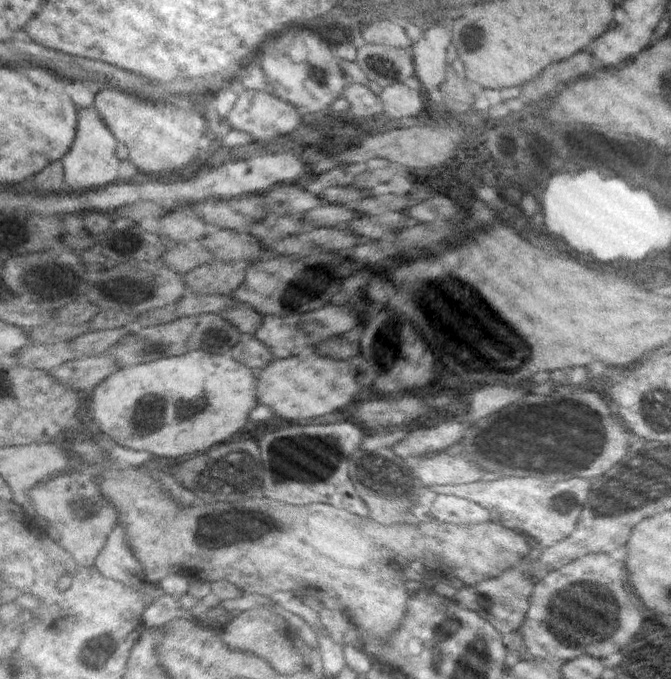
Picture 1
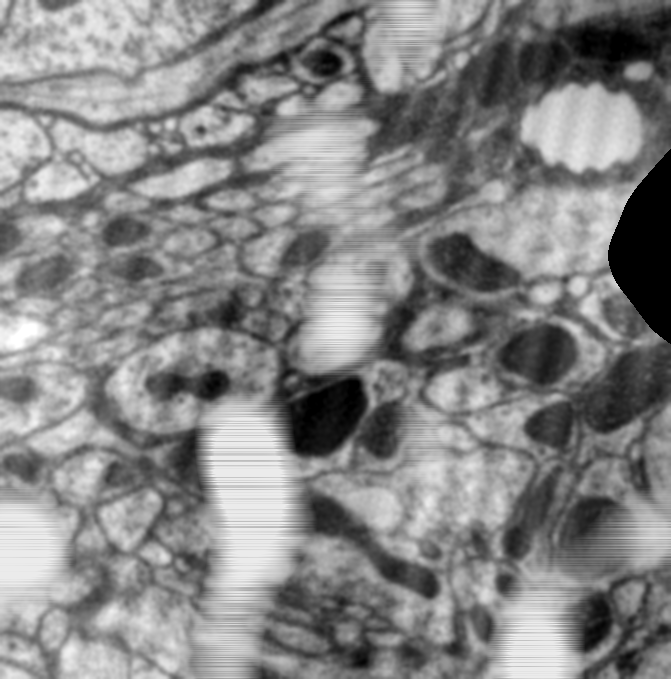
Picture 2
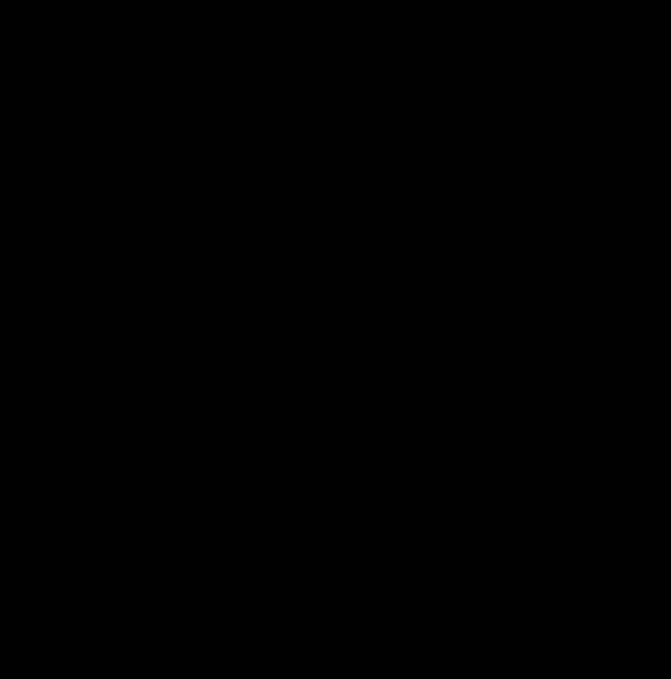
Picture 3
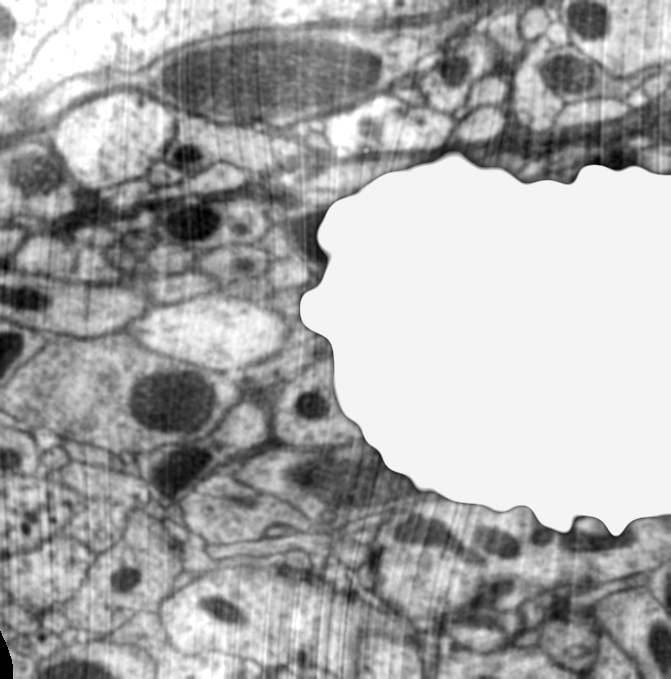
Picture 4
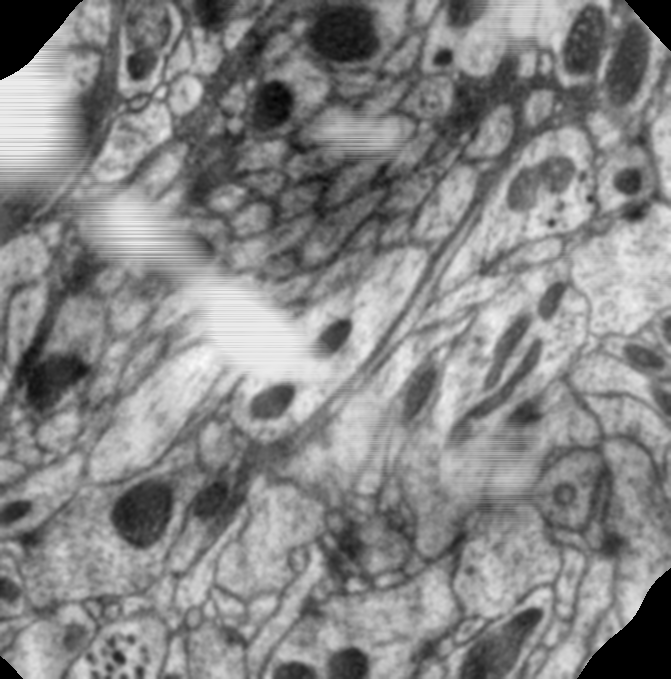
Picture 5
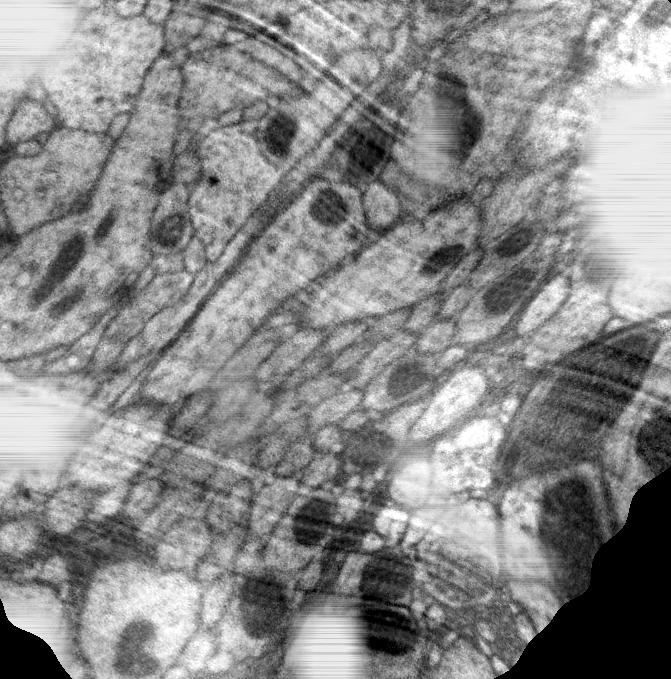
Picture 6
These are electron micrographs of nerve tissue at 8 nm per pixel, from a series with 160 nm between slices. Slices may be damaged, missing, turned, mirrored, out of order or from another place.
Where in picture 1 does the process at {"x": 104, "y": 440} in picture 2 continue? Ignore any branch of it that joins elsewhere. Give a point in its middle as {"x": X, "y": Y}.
{"x": 23, "y": 468}

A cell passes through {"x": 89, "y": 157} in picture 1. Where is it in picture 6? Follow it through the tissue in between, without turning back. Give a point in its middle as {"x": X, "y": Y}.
{"x": 543, "y": 304}

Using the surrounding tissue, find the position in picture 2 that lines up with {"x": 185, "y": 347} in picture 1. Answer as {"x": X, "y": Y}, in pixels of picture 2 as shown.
{"x": 179, "y": 325}

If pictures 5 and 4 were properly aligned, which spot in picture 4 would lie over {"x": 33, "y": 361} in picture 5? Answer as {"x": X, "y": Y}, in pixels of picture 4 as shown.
{"x": 218, "y": 202}

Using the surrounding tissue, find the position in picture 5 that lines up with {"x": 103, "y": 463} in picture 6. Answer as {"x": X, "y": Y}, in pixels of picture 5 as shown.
{"x": 485, "y": 158}

